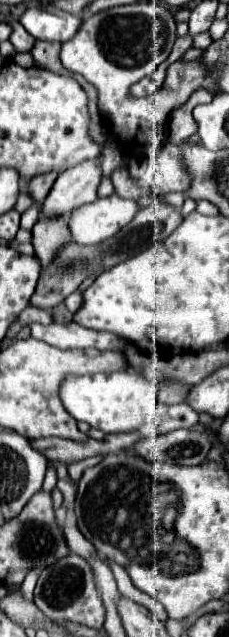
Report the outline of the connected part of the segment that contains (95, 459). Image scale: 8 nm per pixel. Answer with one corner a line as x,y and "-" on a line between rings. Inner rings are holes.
91,456
91,458
85,458
85,460
73,462
73,464
69,464
69,476
77,482
77,480
79,480
79,476
83,474
83,470
85,470
85,468
99,464
101,460
103,460
103,456

